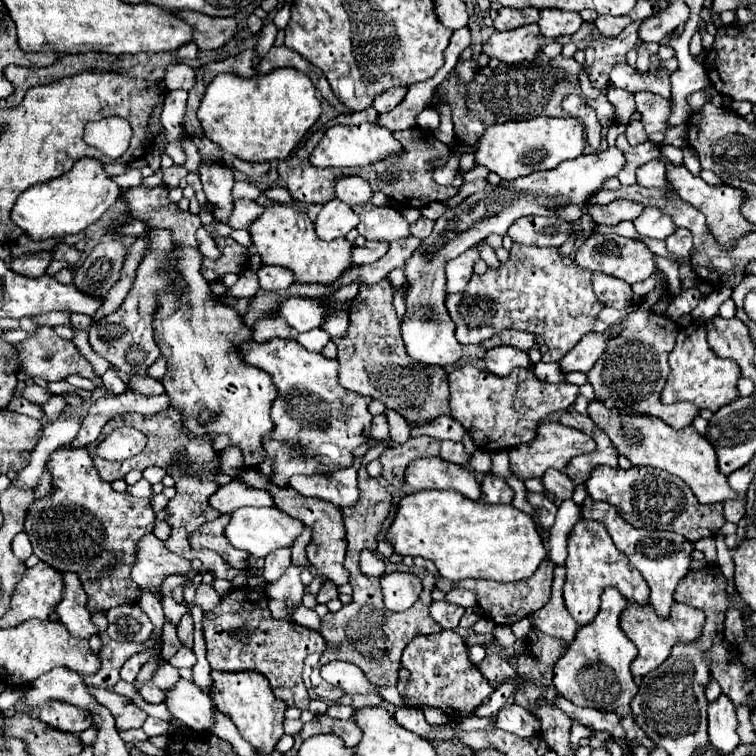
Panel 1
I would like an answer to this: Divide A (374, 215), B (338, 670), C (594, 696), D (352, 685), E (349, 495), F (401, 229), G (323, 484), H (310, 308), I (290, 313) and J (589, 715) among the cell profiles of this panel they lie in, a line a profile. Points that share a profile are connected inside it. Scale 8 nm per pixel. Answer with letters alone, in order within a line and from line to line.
A F
B D
C
E G
H I
J

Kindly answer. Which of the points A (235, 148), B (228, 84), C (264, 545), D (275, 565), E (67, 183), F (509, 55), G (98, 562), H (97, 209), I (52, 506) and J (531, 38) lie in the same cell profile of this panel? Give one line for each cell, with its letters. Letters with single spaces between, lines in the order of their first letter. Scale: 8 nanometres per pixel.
A B
C
D
E H
F J
G I

